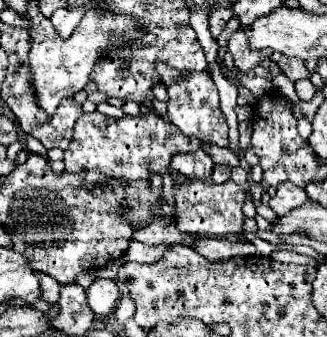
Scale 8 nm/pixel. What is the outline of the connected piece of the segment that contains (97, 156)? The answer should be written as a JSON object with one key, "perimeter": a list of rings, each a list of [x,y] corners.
{"perimeter":[[[99,111],[81,115],[79,121],[75,123],[75,131],[73,131],[73,139],[71,145],[65,151],[65,169],[81,175],[87,181],[101,181],[103,177],[125,177],[129,181],[133,179],[149,179],[149,171],[161,171],[167,169],[171,163],[171,157],[175,153],[181,151],[197,151],[201,147],[201,141],[197,137],[189,137],[183,135],[179,129],[175,129],[173,123],[161,119],[155,113],[147,113],[147,115],[125,115],[121,119],[115,117],[107,117]]]}

